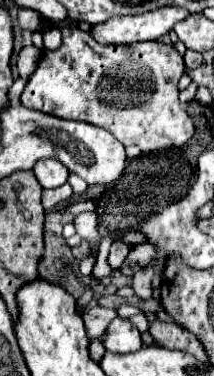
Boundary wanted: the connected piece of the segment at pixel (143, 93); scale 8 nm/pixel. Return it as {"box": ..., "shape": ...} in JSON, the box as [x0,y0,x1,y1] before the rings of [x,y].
{"box":[19,25,193,153],"shape":[[[67,25],[63,27],[61,47],[43,51],[19,99],[27,109],[103,127],[125,147],[137,145],[143,153],[149,153],[179,147],[193,137],[193,119],[177,97],[177,83],[183,73],[183,57],[171,43],[99,45],[87,31]]]}

